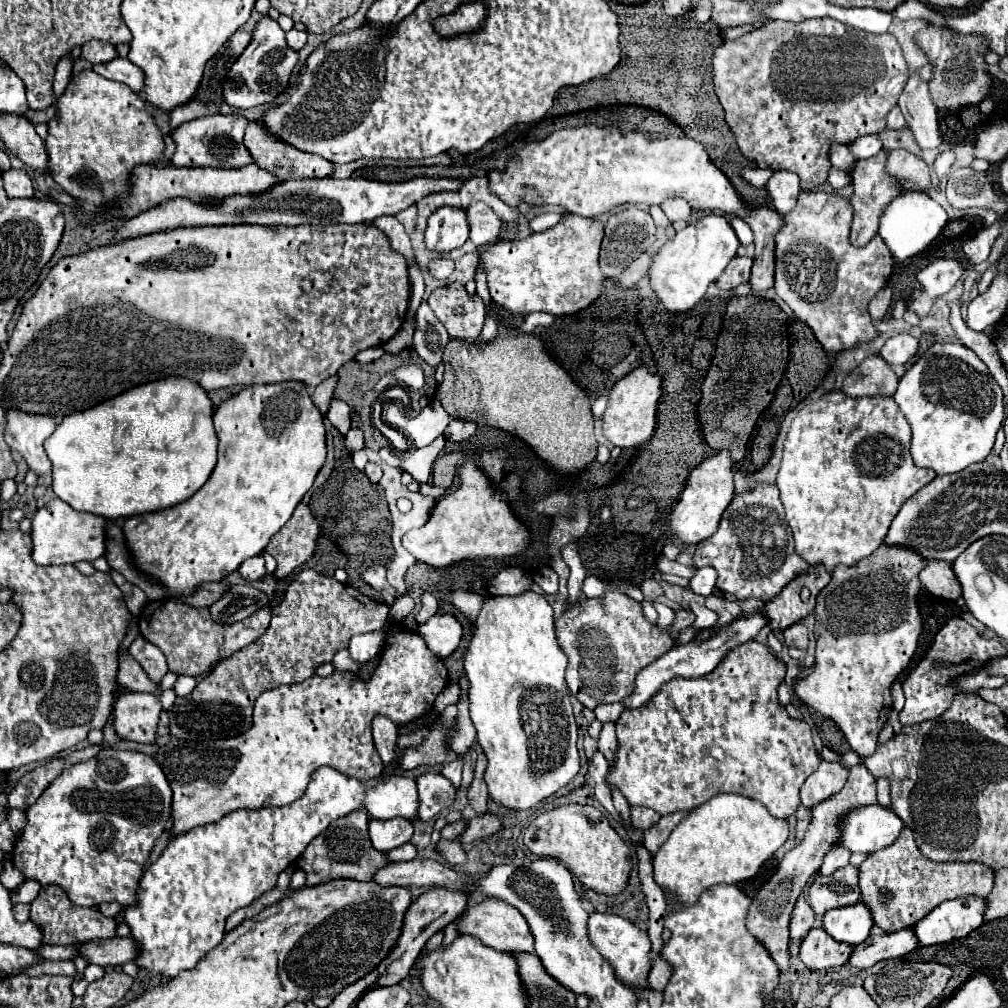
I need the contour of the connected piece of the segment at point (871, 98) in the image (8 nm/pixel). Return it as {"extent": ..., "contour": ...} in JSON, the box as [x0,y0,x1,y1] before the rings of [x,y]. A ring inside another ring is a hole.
{"extent":[713,18,909,190],"contour":[[[813,18],[803,24],[789,24],[789,22],[765,22],[761,28],[755,28],[749,34],[743,34],[741,38],[727,40],[721,46],[715,48],[713,52],[713,84],[715,84],[715,94],[725,110],[725,122],[735,134],[735,142],[741,150],[741,154],[747,160],[753,160],[759,168],[771,168],[771,170],[791,170],[801,178],[801,188],[803,190],[815,190],[817,186],[827,182],[827,172],[831,168],[829,160],[829,148],[833,144],[851,144],[859,136],[867,134],[877,134],[885,130],[885,116],[889,110],[897,104],[897,98],[903,90],[901,82],[895,82],[895,74],[909,74],[905,58],[901,54],[901,48],[889,32],[885,34],[865,34],[861,30],[847,28],[843,22],[835,18]]]}

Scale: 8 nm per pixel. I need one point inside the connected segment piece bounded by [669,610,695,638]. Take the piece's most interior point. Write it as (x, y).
(684, 618)

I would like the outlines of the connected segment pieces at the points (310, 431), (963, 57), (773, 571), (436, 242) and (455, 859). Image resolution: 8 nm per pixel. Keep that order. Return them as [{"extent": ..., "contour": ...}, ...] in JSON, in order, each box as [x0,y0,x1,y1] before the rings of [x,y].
[{"extent":[123,382,327,598],"contour":[[[301,382],[249,386],[225,400],[215,410],[213,422],[219,438],[219,458],[205,486],[183,504],[131,516],[123,524],[125,542],[137,570],[165,586],[171,598],[195,594],[197,586],[203,582],[219,582],[229,572],[235,572],[243,560],[261,554],[271,536],[287,524],[327,456],[323,418],[311,402],[307,386]]]},{"extent":[917,26,991,112],"contour":[[[927,26],[917,34],[917,44],[929,56],[929,64],[933,66],[933,78],[929,82],[929,90],[931,90],[931,100],[937,104],[941,112],[959,110],[963,106],[977,106],[989,94],[991,76],[985,70],[985,60],[983,60],[983,54],[989,50],[985,38],[951,34],[941,28]]]},{"extent":[693,484,809,600],"contour":[[[757,484],[743,494],[735,494],[733,502],[725,508],[717,532],[705,542],[695,546],[693,566],[711,566],[717,570],[717,590],[737,598],[773,600],[781,588],[791,582],[799,572],[809,566],[795,554],[793,534],[785,522],[785,510],[779,500],[777,486]]]},{"extent":[425,206,469,252],"contour":[[[441,206],[429,216],[425,242],[431,250],[449,252],[453,248],[461,248],[467,238],[469,238],[469,222],[463,208]]]},{"extent":[433,840,465,864],"contour":[[[439,840],[435,846],[433,846],[437,852],[441,852],[441,856],[451,864],[463,864],[465,862],[465,850],[461,848],[461,844],[457,840]]]}]

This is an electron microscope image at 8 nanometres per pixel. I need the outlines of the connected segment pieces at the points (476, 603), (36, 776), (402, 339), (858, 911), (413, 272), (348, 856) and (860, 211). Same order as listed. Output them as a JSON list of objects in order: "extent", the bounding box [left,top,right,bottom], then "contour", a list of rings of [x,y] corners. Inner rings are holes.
[{"extent":[451,590,483,622],"contour":[[[455,590],[453,594],[451,594],[451,602],[453,602],[453,606],[459,610],[459,612],[463,612],[471,622],[477,618],[477,614],[479,614],[479,610],[481,610],[481,606],[483,606],[483,596],[479,596],[479,594],[473,594],[473,592],[467,592],[467,590]]]},{"extent":[9,720,119,812],"contour":[[[109,720],[109,724],[107,724],[107,736],[105,736],[105,740],[103,740],[105,746],[91,746],[91,748],[75,750],[75,752],[71,752],[69,756],[55,758],[55,760],[51,760],[51,762],[47,762],[47,764],[37,766],[33,772],[21,776],[19,782],[15,784],[15,788],[9,792],[9,808],[19,808],[19,810],[25,812],[29,806],[33,806],[33,802],[37,802],[37,798],[43,794],[43,790],[45,790],[65,768],[69,768],[71,764],[89,760],[93,754],[97,754],[99,750],[107,748],[107,744],[113,744],[113,742],[119,742],[119,736],[113,732],[113,720]]]},{"extent":[383,320,415,354],"contour":[[[405,320],[401,330],[389,342],[383,344],[383,350],[391,352],[391,354],[399,354],[403,348],[409,348],[411,346],[411,338],[413,338],[413,330],[415,330],[415,322]]]},{"extent":[821,902,873,946],"contour":[[[857,902],[853,906],[833,908],[825,912],[821,924],[823,930],[831,934],[837,942],[857,946],[869,936],[873,918],[869,914],[869,908],[865,908],[865,902]]]},{"extent":[407,268,425,318],"contour":[[[409,268],[409,276],[411,276],[411,300],[409,300],[409,312],[407,318],[413,318],[421,300],[423,300],[423,292],[425,292],[425,284],[423,284],[423,276],[421,276],[420,268]]]},{"extent":[299,810,387,888],"contour":[[[357,810],[357,812],[351,812],[349,816],[345,818],[339,818],[335,820],[327,830],[323,830],[305,850],[305,854],[301,854],[299,862],[301,862],[301,870],[305,870],[307,874],[307,882],[305,882],[305,888],[311,888],[311,886],[319,886],[323,882],[329,882],[329,880],[337,880],[337,878],[349,878],[349,880],[369,880],[379,868],[383,868],[387,862],[387,858],[373,850],[371,842],[369,842],[369,834],[367,834],[367,822],[369,822],[369,816],[365,814],[365,810]],[[315,856],[325,856],[329,860],[329,874],[321,876],[313,870],[313,860]]]},{"extent":[851,150,901,246],"contour":[[[881,150],[873,158],[859,160],[857,166],[855,166],[855,170],[851,172],[851,182],[853,182],[853,188],[855,188],[855,192],[851,196],[851,204],[855,208],[853,226],[851,226],[851,244],[853,246],[865,246],[865,244],[869,244],[869,240],[877,234],[879,216],[881,216],[885,204],[889,202],[889,198],[897,196],[899,190],[901,190],[899,182],[891,174],[887,174],[885,162],[887,162],[887,152]]]}]

